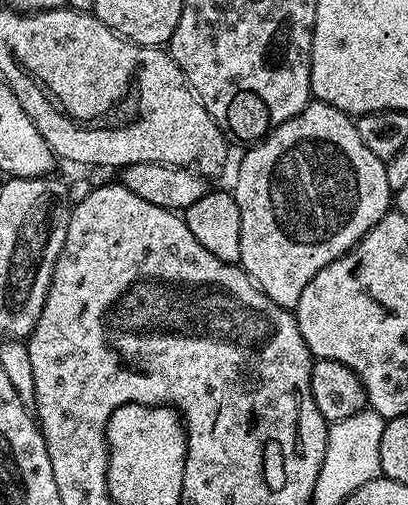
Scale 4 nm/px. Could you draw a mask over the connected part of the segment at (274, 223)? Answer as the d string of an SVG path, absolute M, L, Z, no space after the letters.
M317 100L310 101L300 113L284 120L284 124L271 130L265 138L253 143L247 150L250 151L243 156L242 163L238 166L238 179L235 180L234 186L232 185L234 199L240 208L240 265L246 271L246 275L264 292L264 296L268 296L268 300L280 304L280 308L294 312L298 309L300 292L308 288L312 276L316 276L316 272L320 272L328 264L332 264L337 258L347 254L391 209L392 186L390 190L390 174L386 171L387 163L378 158L376 152L368 149L364 145L364 140L360 140L360 132L351 115L332 108L332 104Z

